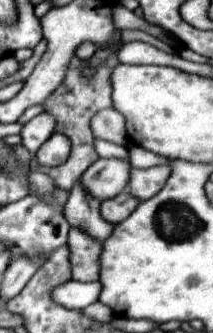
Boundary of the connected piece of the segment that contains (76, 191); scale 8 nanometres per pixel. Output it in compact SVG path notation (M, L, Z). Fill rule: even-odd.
M77 183L71 189L69 201L65 205L65 217L71 227L81 229L89 237L95 237L97 241L105 241L111 235L113 227L111 227L111 223L101 219L99 205L101 203L97 199L93 199L91 195L87 195L83 191L81 183Z

